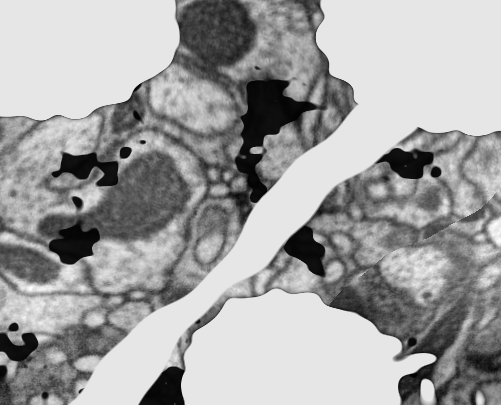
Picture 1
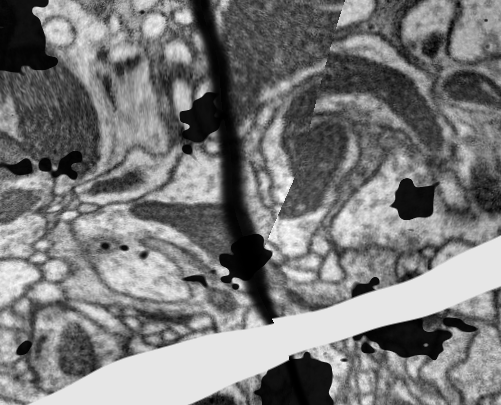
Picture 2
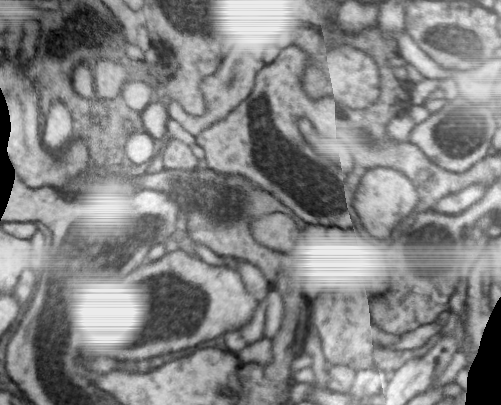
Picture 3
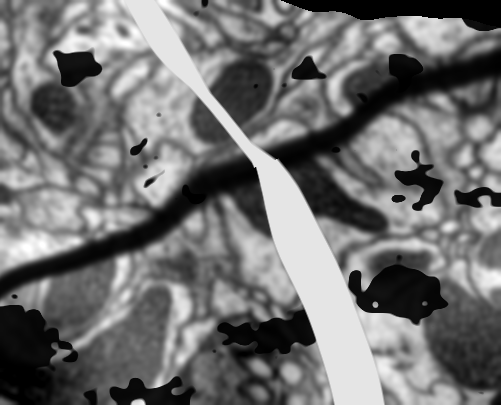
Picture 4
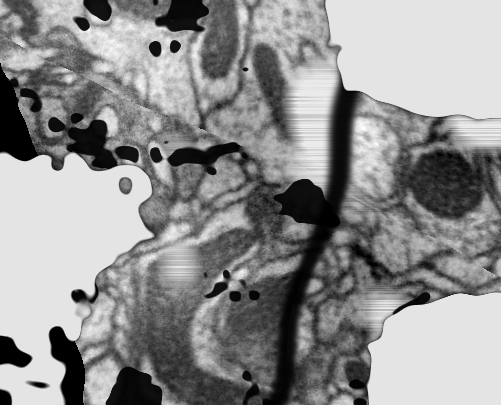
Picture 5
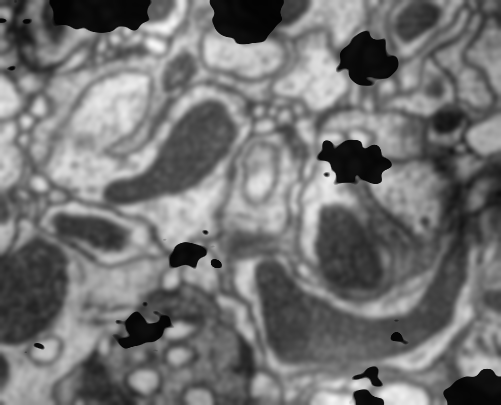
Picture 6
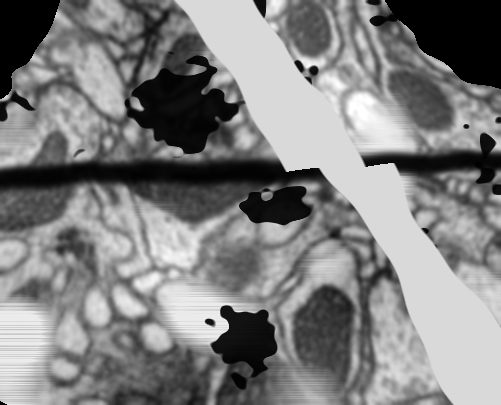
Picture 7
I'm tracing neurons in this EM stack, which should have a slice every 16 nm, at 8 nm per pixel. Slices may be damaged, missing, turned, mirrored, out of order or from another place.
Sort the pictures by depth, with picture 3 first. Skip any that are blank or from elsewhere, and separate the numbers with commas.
3, 7, 2, 4, 6, 1, 5

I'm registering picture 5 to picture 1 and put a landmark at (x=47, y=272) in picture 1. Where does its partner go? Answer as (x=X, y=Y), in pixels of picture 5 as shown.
(x=214, y=67)

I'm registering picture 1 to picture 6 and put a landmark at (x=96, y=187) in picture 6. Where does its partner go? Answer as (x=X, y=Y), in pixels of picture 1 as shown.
(x=32, y=219)

